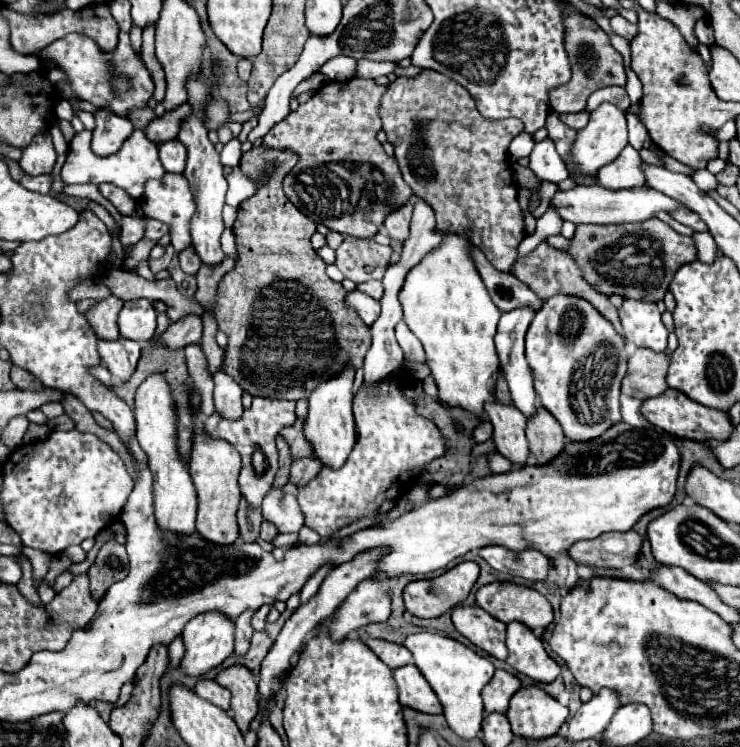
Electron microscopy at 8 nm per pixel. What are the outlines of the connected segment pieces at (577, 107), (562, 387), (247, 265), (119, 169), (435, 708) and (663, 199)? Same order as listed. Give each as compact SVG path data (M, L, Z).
M568 14L566 16L566 50L570 54L570 64L572 64L572 78L568 84L556 88L550 92L550 104L552 110L564 114L564 112L582 112L586 108L588 96L604 86L618 84L624 86L626 74L624 74L624 64L622 56L612 48L610 36L600 30L600 26L580 14Z
M554 294L536 312L528 334L526 334L526 360L534 370L534 388L538 392L540 404L552 412L552 416L564 428L570 440L590 440L598 438L614 422L620 422L620 382L626 374L626 350L624 338L614 330L612 322L606 320L588 300Z
M262 145L242 155L240 168L243 173L251 179L265 179L266 182L260 184L256 194L238 208L238 218L232 228L236 236L238 260L236 266L222 278L214 308L218 328L228 336L228 348L222 362L224 370L252 396L282 400L308 398L322 378L330 378L330 374L336 374L342 368L346 358L360 368L372 340L370 328L342 302L346 294L342 284L332 282L324 274L326 264L316 256L310 244L316 224L308 220L282 192L282 178L297 161L298 157L292 150L274 150Z
M82 130L82 132L76 132L74 138L70 140L68 156L66 156L66 162L64 162L62 172L60 172L60 176L66 184L112 182L112 184L124 188L132 198L140 198L144 194L144 182L146 180L162 178L164 168L162 168L160 156L158 156L158 146L154 142L150 142L142 130L134 130L130 134L130 138L126 138L124 146L116 154L106 156L106 158L100 158L90 150L90 136L92 136L92 132Z
M414 664L394 670L394 680L398 684L398 698L402 706L410 706L426 714L442 714L442 704Z
M600 184L592 186L574 186L572 190L558 192L550 200L556 208L562 220L574 222L574 224L630 224L630 222L644 222L654 218L658 212L674 212L678 208L684 208L684 204L676 198L670 198L650 186L636 186L636 188L624 188L624 190L608 190Z

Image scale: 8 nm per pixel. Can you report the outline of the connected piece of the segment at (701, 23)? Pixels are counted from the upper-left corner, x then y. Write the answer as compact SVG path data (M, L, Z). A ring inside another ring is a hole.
M698 20L696 26L694 26L694 32L696 32L696 38L698 38L700 42L704 42L706 46L714 44L714 32L712 32L712 28L708 26L706 20Z

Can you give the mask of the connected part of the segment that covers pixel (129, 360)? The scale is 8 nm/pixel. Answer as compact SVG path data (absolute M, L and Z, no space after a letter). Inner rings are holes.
M118 338L114 342L98 340L98 354L102 358L102 364L112 372L112 376L128 382L140 358L140 344L128 338Z

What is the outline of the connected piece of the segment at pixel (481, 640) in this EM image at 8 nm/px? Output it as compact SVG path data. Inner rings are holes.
M456 606L452 610L452 622L462 636L490 656L496 656L498 660L508 658L506 624L490 616L480 606Z

